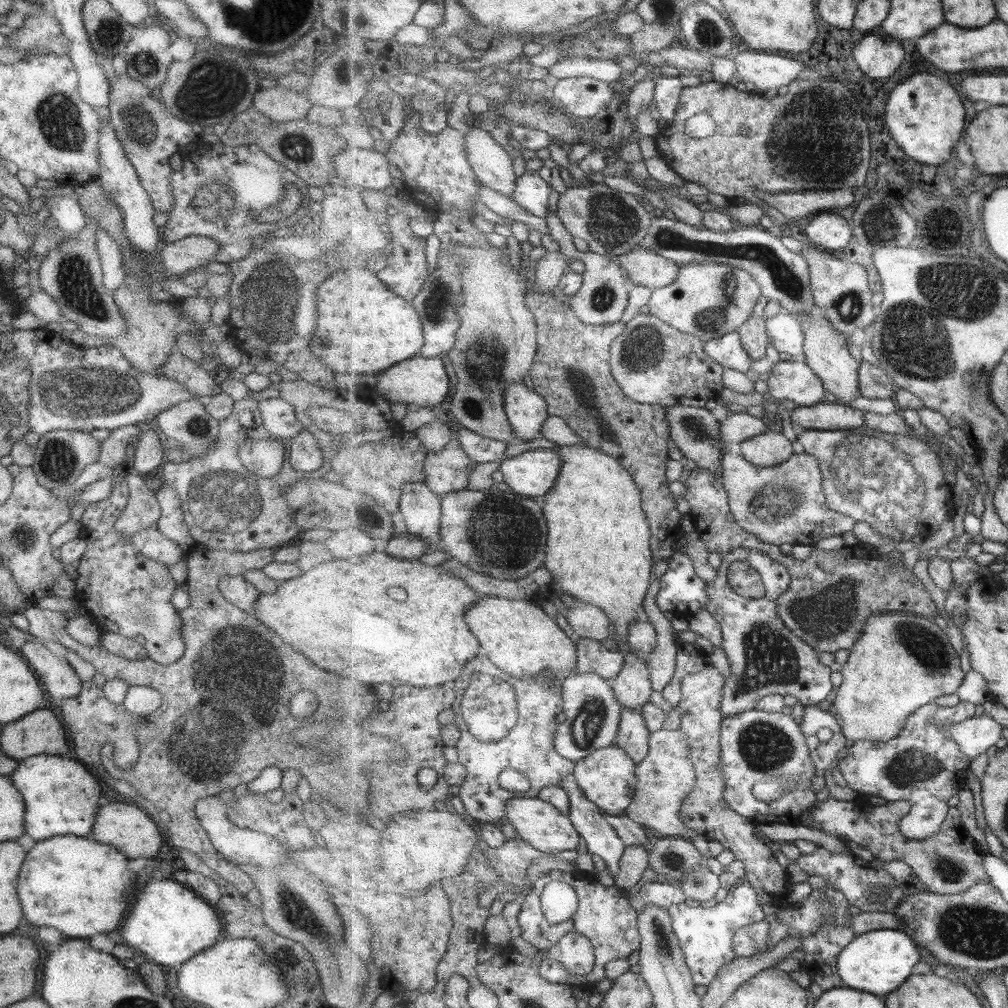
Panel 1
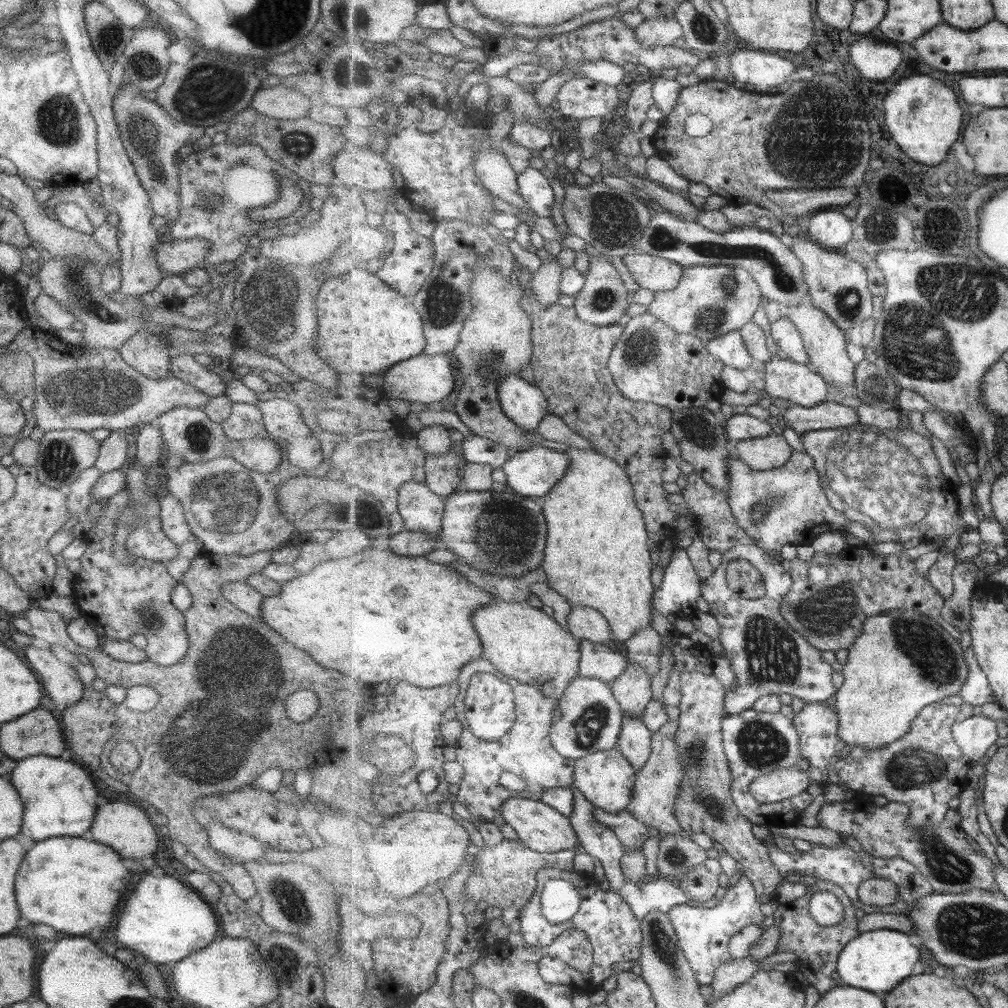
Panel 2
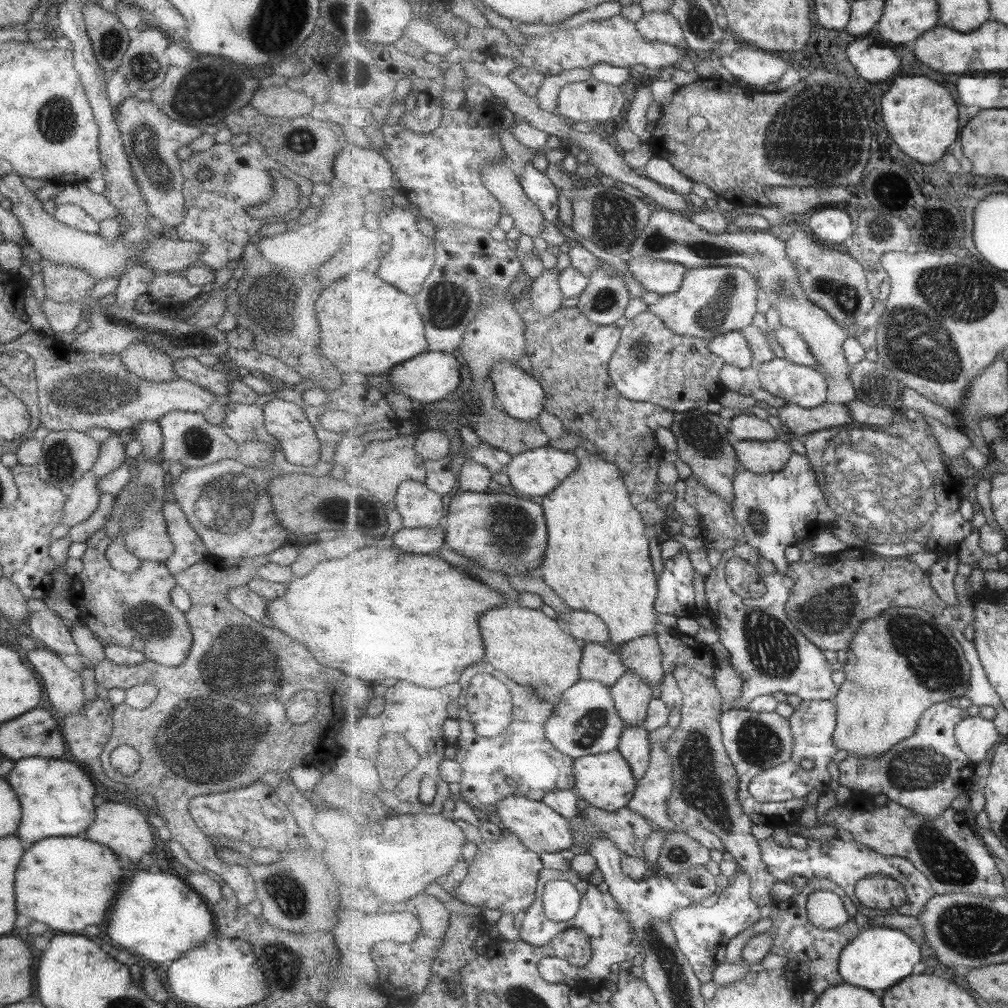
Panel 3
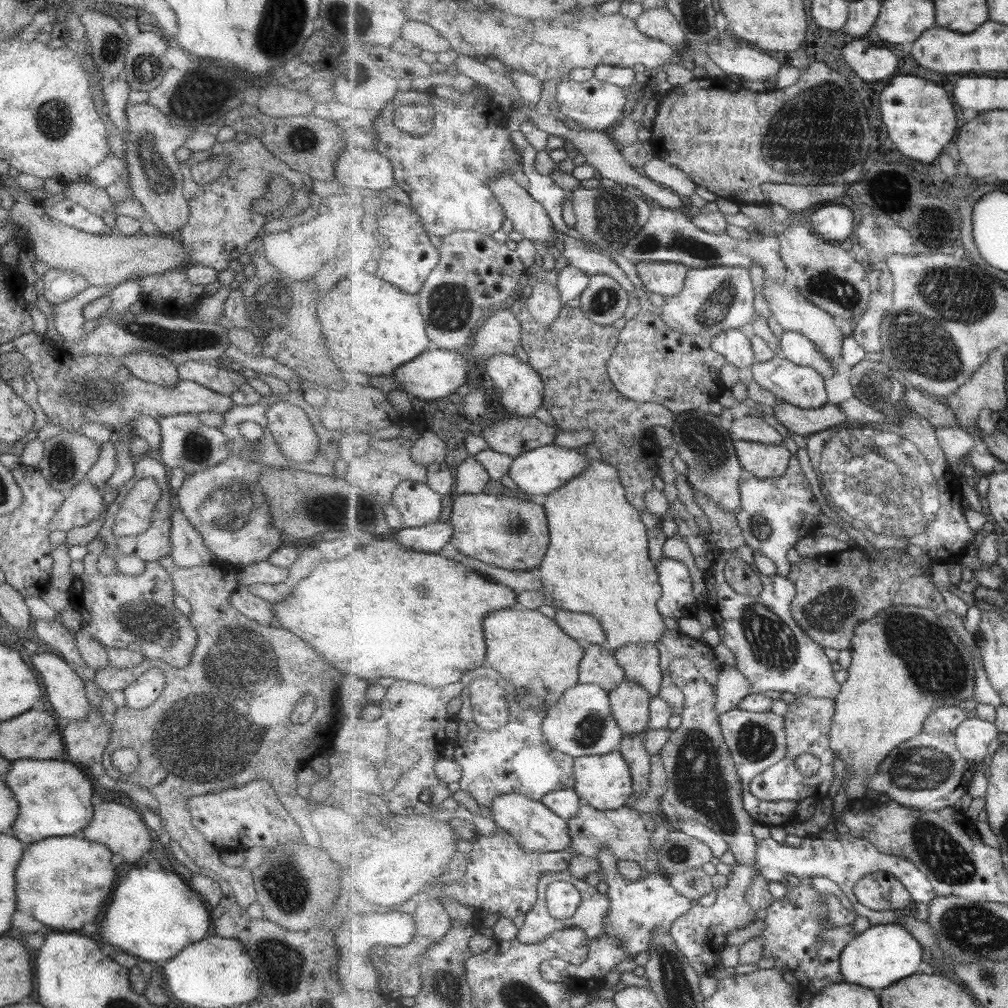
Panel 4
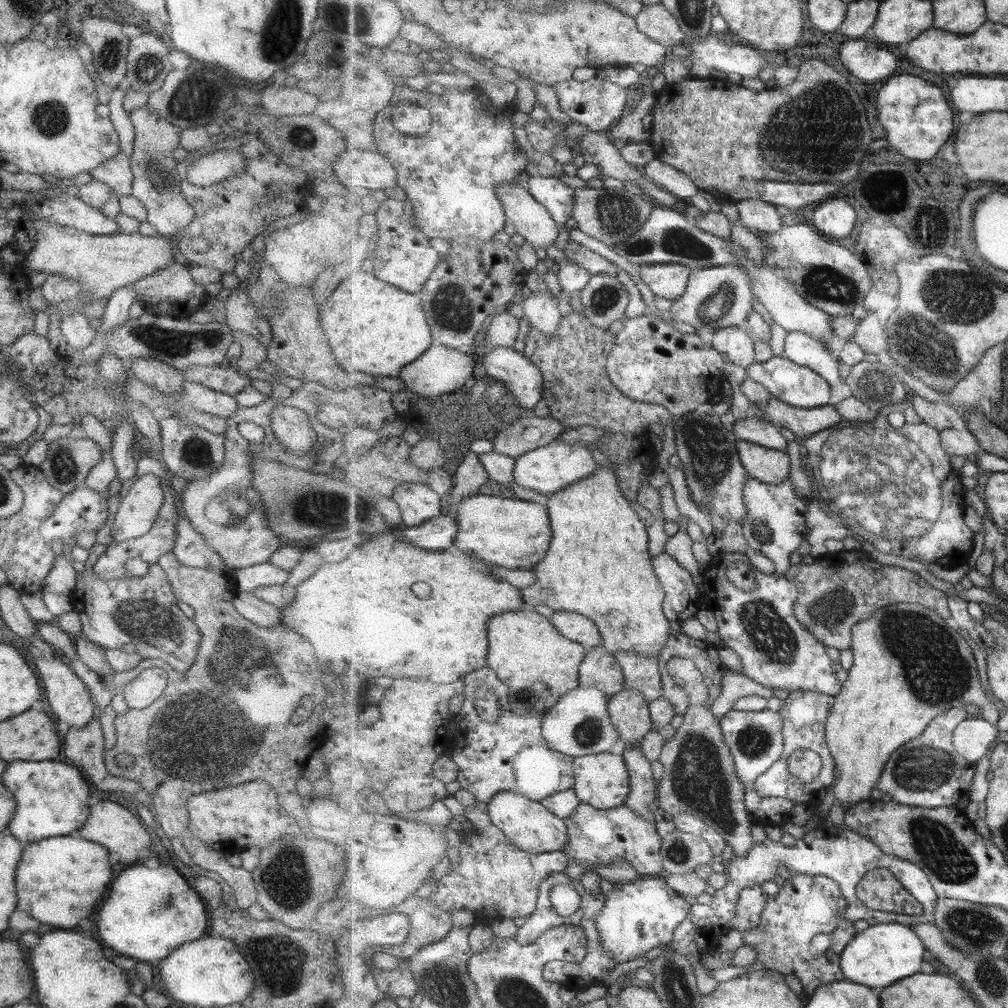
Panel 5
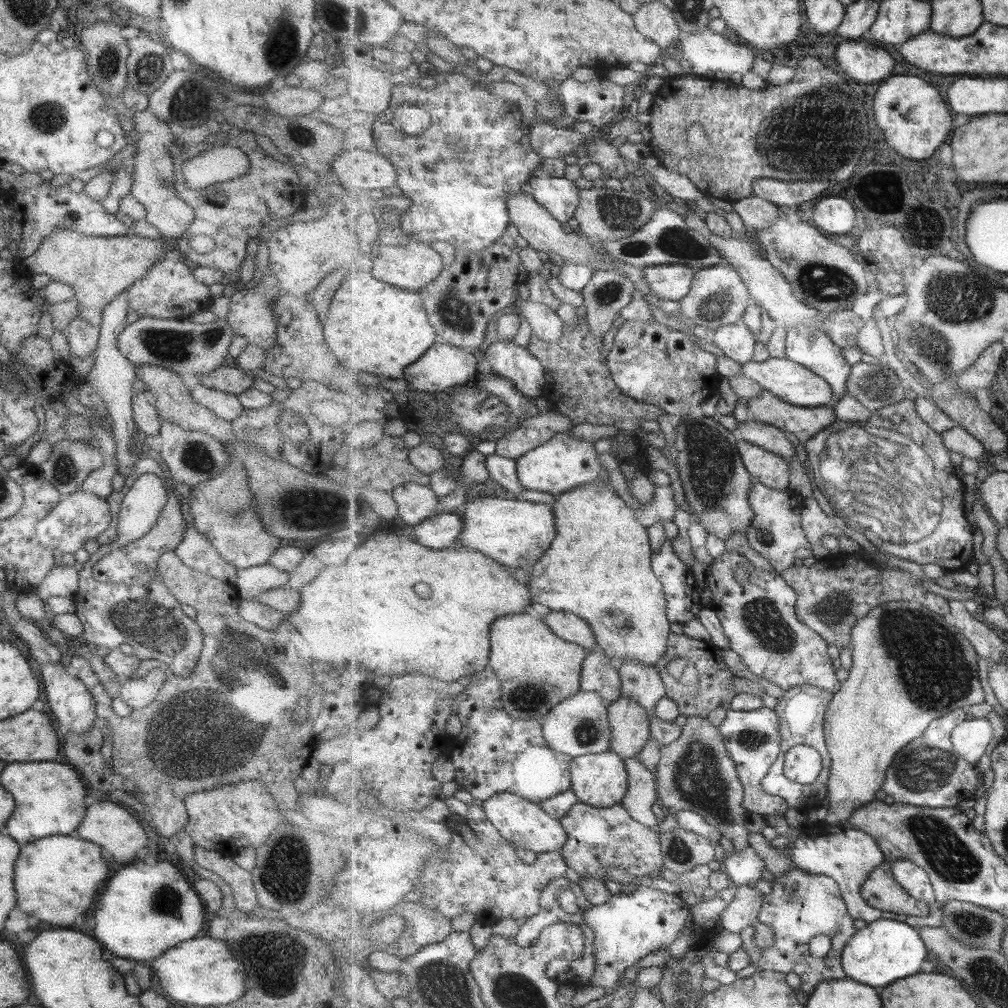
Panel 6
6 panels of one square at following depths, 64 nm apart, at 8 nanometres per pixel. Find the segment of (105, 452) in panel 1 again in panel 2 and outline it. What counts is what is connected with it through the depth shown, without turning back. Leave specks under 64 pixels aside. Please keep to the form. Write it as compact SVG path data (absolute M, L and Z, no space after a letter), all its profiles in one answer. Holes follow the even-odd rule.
M135 428L110 431L109 436L100 442L98 455L94 467L102 474L110 470L118 470L127 460L125 449L130 443Z

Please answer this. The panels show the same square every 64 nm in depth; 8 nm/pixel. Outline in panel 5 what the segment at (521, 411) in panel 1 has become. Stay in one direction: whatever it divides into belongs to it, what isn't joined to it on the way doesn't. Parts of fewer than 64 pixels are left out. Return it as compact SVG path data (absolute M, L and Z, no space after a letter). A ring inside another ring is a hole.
M493 348L486 351L483 366L488 375L504 385L524 415L526 411L531 412L539 400L543 400L543 373L524 353L513 348Z

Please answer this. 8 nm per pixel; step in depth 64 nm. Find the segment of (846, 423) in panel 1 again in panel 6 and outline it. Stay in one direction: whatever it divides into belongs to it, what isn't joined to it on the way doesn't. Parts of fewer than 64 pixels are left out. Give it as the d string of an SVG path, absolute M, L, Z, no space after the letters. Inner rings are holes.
M764 389L764 392L759 395L757 399L749 399L747 401L747 410L750 415L750 418L757 420L759 422L764 422L770 424L771 426L783 429L784 431L791 432L795 436L799 436L801 442L805 444L811 440L818 432L829 428L836 420L838 416L836 410L831 407L822 406L822 407L799 407L793 406L781 400Z

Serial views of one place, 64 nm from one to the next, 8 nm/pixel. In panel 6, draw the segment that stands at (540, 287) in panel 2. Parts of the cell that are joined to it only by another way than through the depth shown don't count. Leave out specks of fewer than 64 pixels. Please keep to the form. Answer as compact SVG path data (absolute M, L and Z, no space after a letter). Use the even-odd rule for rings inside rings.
M527 298L521 306L521 311L529 322L533 334L551 344L559 342L563 336L565 324L553 308L549 308L543 302L534 302Z

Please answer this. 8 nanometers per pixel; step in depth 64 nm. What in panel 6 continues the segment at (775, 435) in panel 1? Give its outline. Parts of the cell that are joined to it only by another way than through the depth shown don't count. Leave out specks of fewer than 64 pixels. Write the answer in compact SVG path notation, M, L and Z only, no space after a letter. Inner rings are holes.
M741 439L738 441L738 449L755 482L759 481L771 488L787 489L789 463L785 457Z

